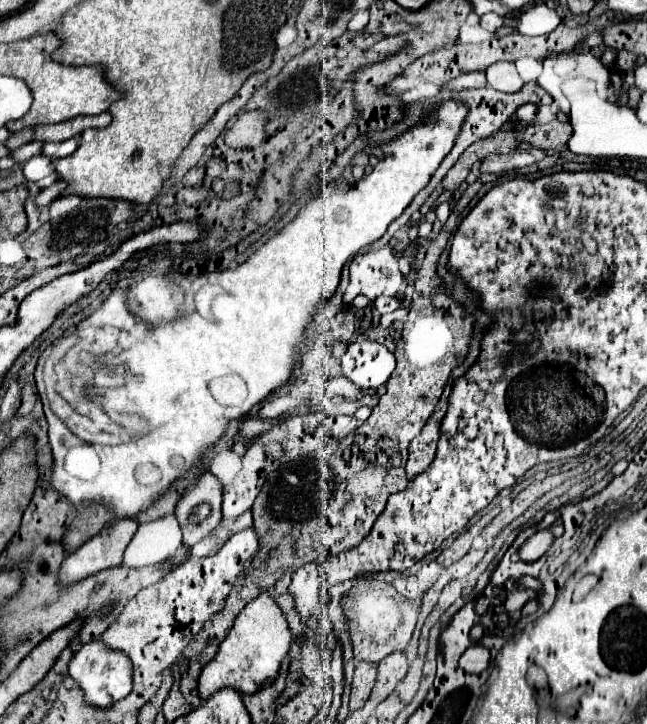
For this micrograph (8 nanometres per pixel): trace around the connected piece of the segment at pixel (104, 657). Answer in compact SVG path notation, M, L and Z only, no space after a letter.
M80 649L70 661L70 675L76 679L76 687L84 691L84 699L90 705L110 707L132 691L132 661L126 653L112 649Z

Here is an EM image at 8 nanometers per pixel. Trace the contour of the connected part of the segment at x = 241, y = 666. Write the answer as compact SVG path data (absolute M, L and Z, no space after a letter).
M266 593L258 595L240 611L234 627L222 641L216 657L202 669L198 683L200 697L208 699L212 693L220 691L222 687L232 687L240 693L260 691L262 687L270 685L276 679L290 643L292 635L280 607L274 603L270 595Z

